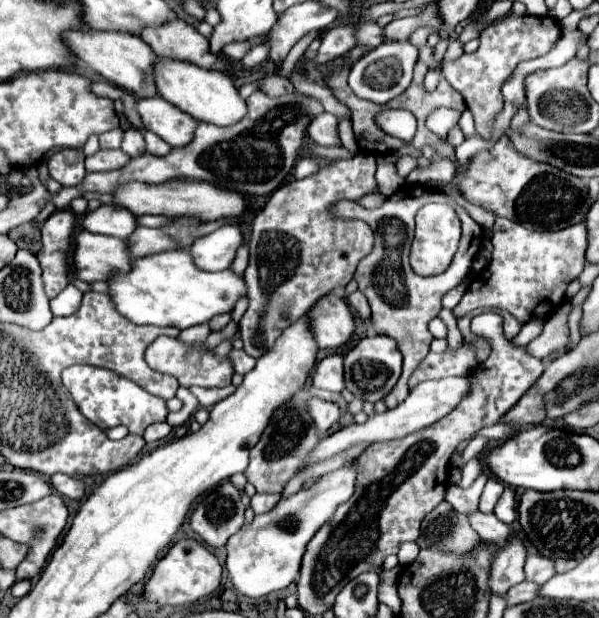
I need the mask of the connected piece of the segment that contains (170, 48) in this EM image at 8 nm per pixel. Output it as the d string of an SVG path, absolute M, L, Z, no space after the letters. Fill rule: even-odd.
M171 19L155 27L145 27L137 35L155 51L157 57L191 61L195 65L199 63L205 69L209 67L221 71L227 69L227 63L221 57L209 53L209 41L203 35L199 35L191 25L187 25L183 19Z

